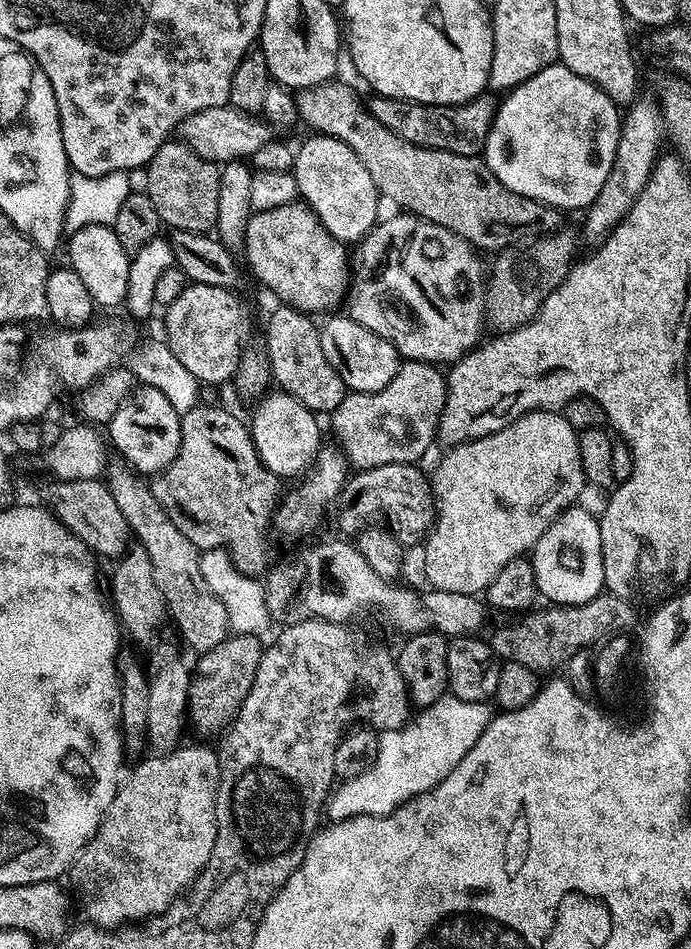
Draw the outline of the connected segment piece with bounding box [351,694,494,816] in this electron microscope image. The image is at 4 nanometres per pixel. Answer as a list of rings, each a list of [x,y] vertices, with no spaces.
[[[445,694],[432,705],[419,709],[403,728],[380,732],[382,756],[376,756],[367,772],[351,780],[353,787],[358,786],[359,815],[389,816],[404,801],[441,784],[454,766],[470,754],[474,742],[478,742],[492,720],[493,709],[487,706],[481,701],[464,701]]]

